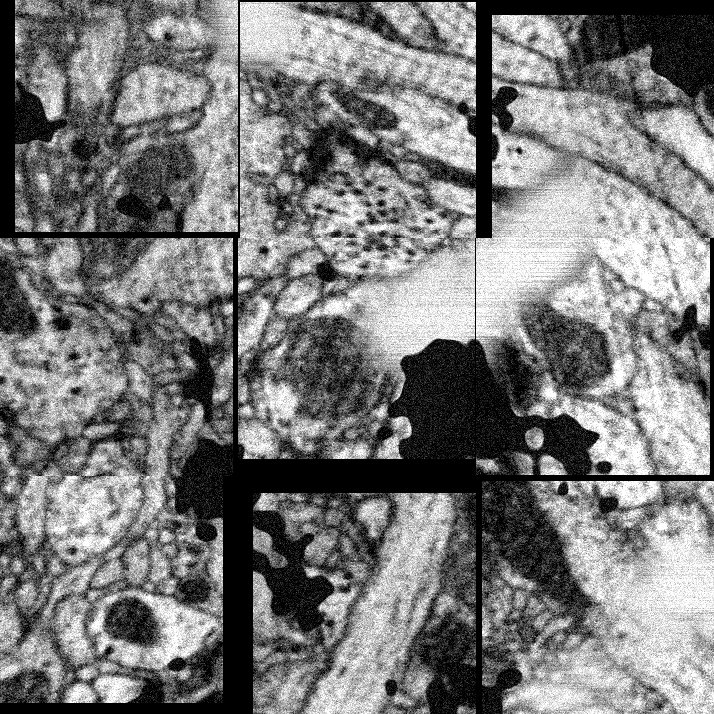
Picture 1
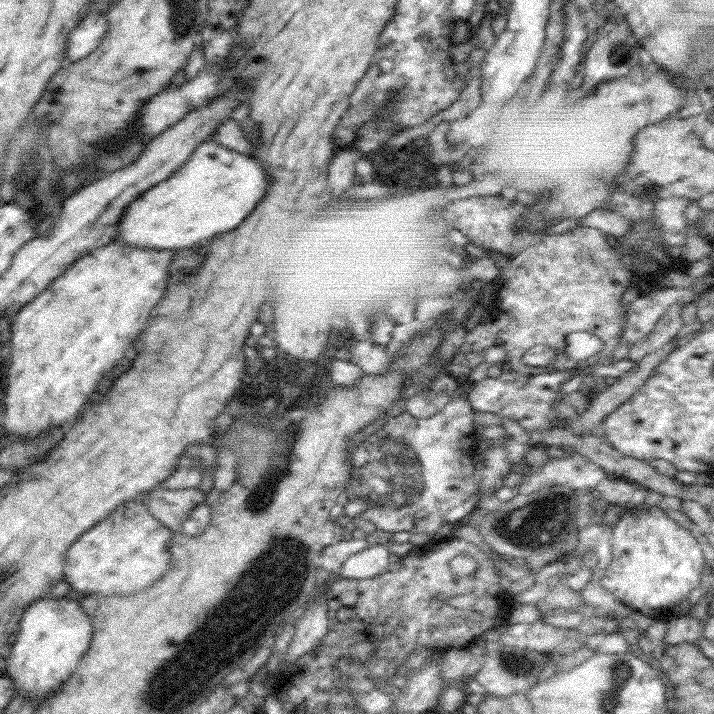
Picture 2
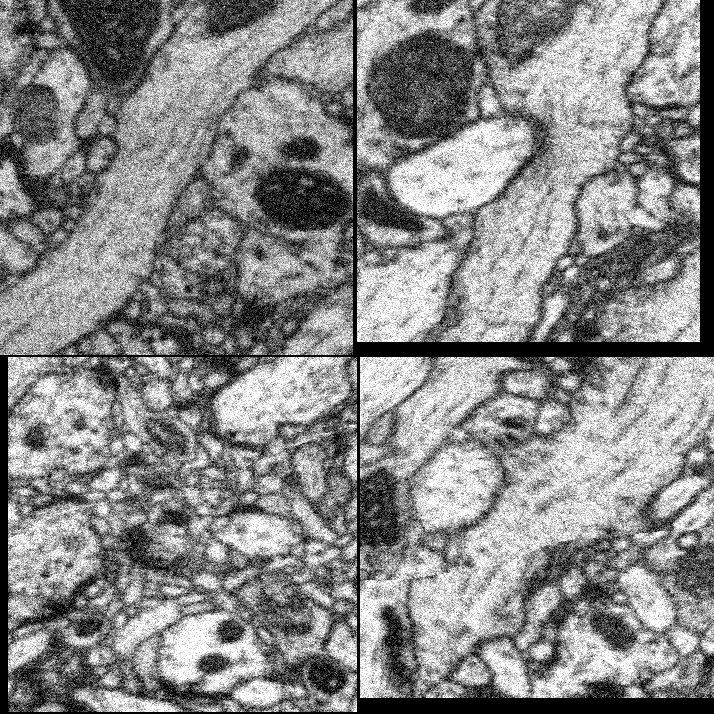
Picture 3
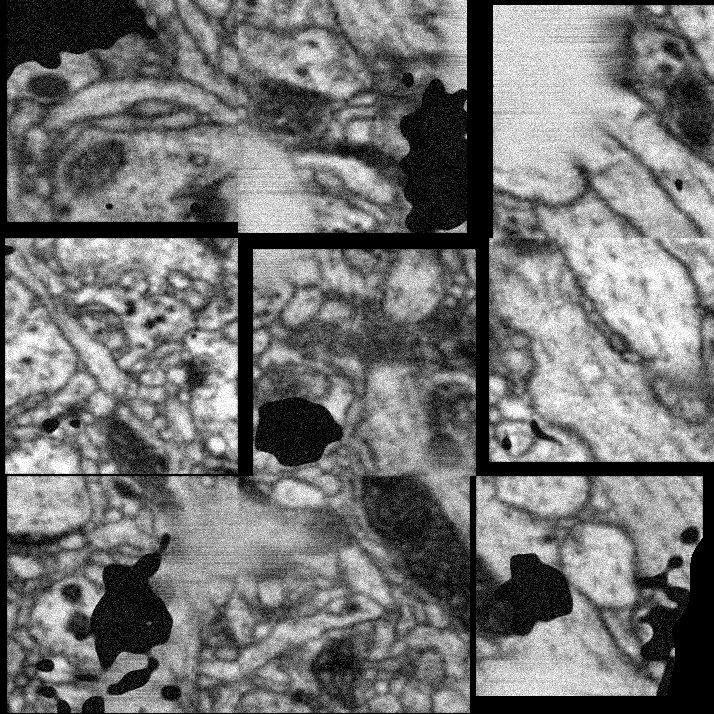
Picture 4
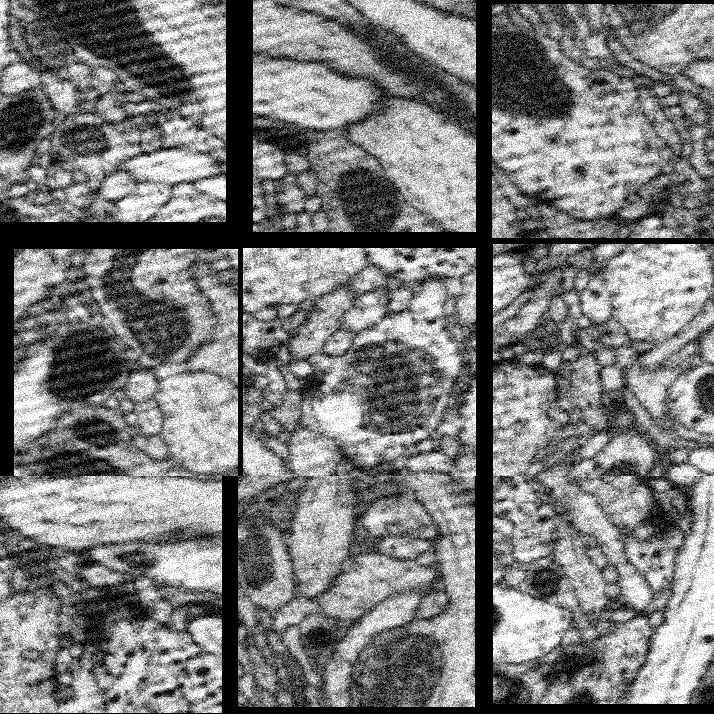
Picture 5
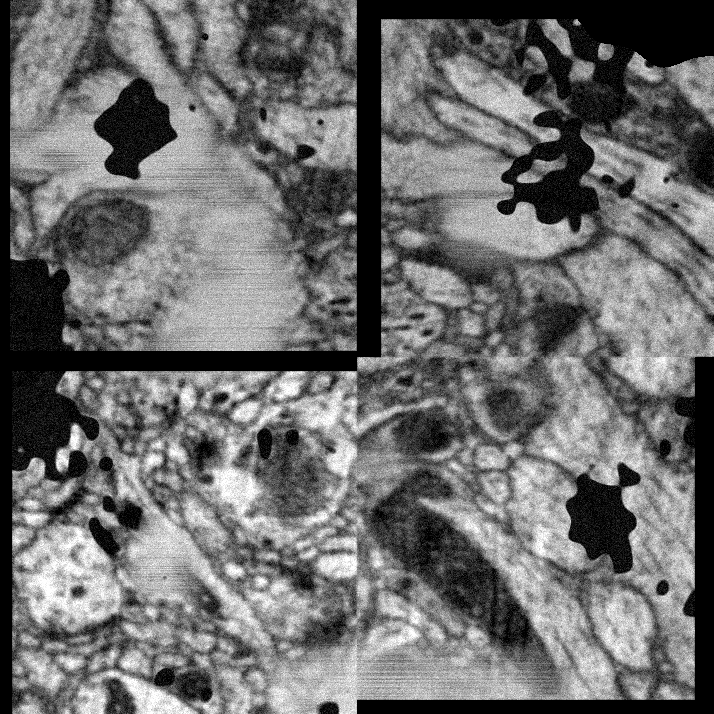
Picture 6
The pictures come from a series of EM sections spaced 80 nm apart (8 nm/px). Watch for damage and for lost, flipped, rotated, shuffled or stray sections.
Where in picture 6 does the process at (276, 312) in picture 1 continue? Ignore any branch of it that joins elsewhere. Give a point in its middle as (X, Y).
(290, 385)

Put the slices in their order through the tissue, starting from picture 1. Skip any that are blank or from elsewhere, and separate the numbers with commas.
1, 5, 6, 4, 2, 3

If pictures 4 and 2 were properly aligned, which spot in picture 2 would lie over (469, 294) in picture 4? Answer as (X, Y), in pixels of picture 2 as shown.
(252, 337)

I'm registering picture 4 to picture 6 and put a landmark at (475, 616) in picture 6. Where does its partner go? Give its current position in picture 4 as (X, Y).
(437, 592)

